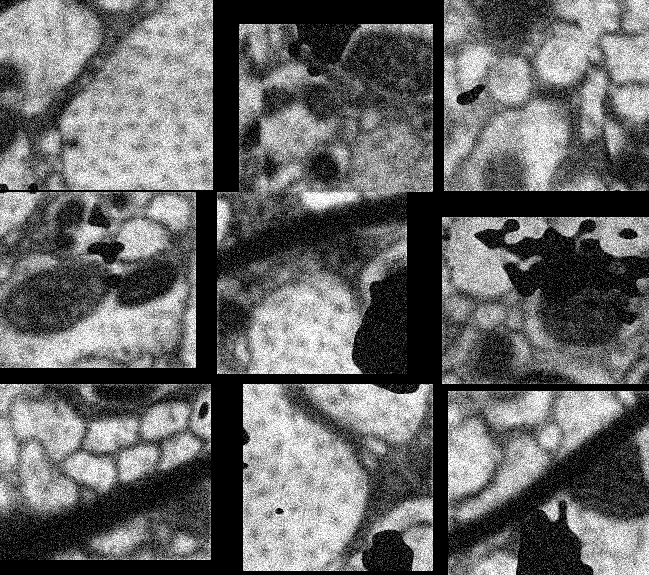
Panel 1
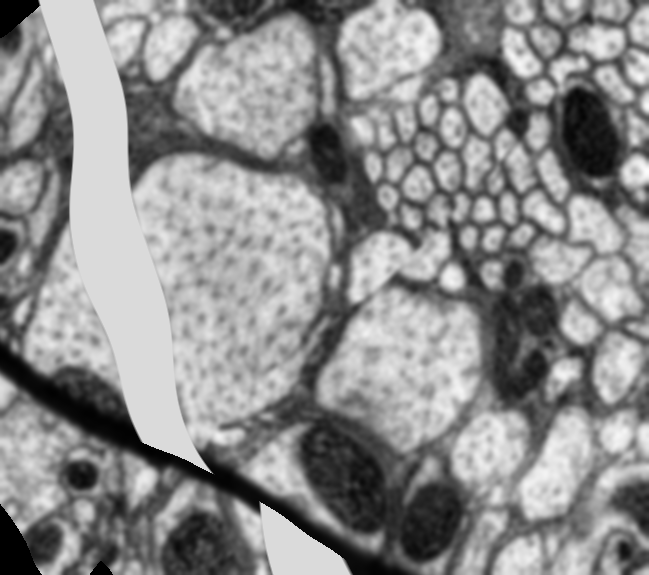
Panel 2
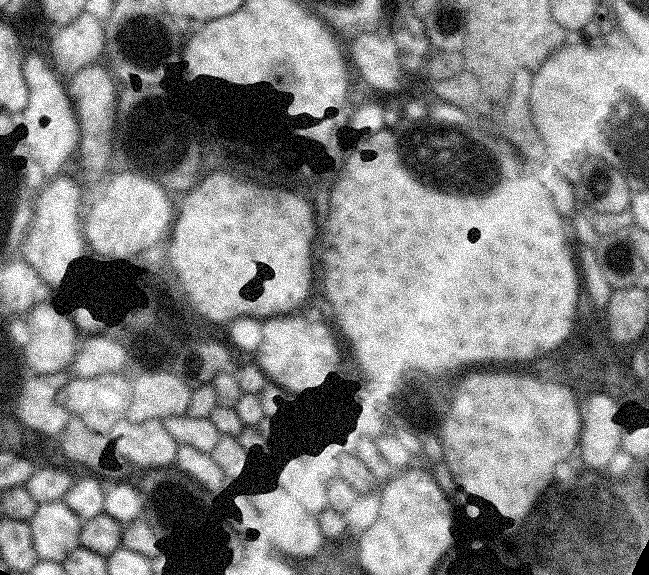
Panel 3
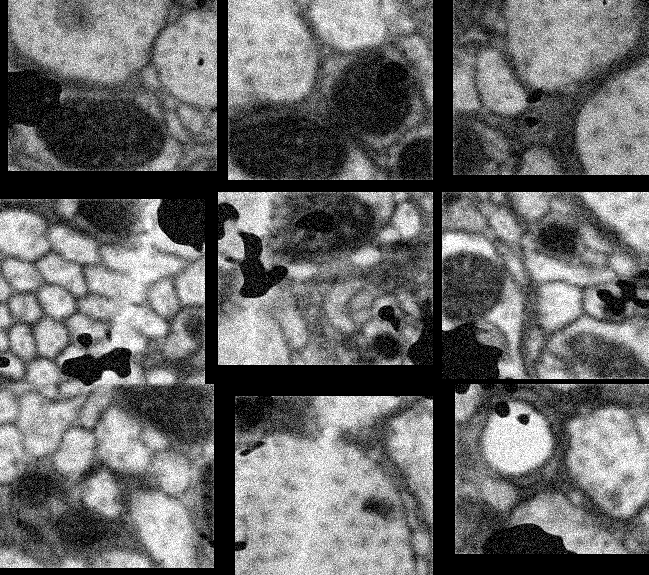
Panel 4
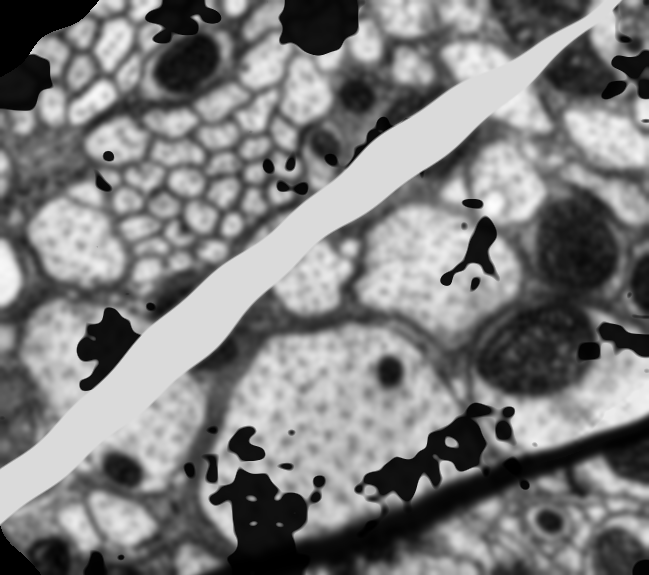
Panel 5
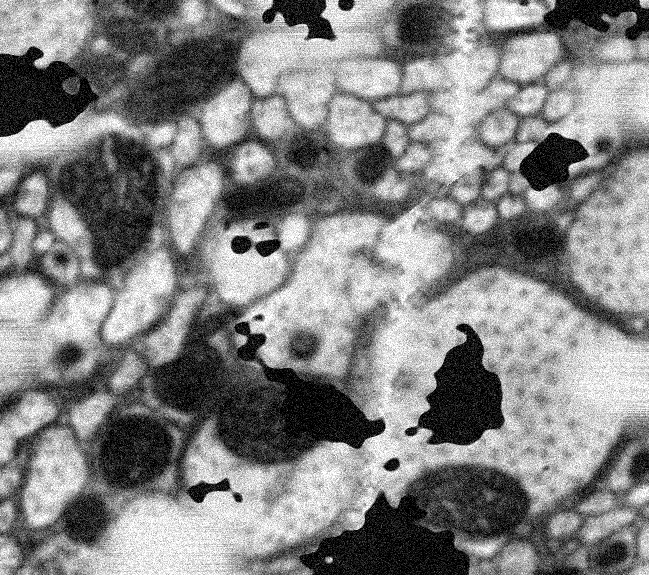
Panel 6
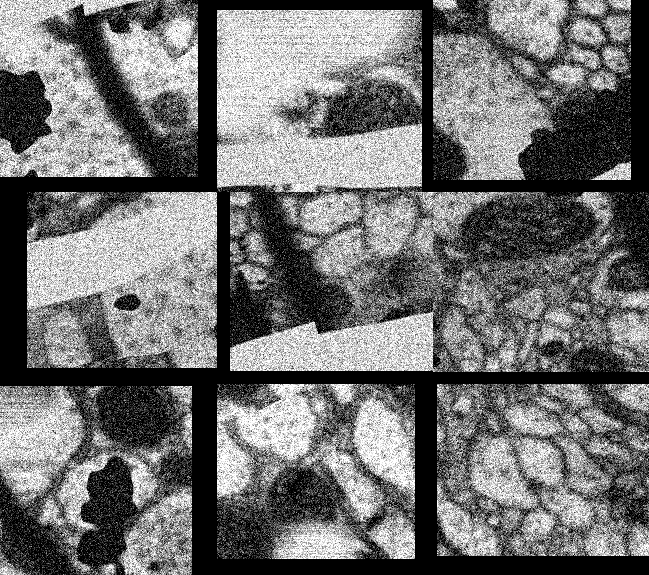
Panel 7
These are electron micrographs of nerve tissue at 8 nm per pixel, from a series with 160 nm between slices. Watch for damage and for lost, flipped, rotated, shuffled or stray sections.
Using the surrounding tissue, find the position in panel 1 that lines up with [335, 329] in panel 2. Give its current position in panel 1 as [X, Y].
[89, 66]

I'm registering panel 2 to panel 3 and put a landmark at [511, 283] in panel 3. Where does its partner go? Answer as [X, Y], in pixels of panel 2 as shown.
[186, 233]

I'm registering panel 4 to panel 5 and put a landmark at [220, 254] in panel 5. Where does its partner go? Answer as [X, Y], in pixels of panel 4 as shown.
[47, 375]

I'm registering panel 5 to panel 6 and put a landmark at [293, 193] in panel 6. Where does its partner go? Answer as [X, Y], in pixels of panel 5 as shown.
[396, 113]

